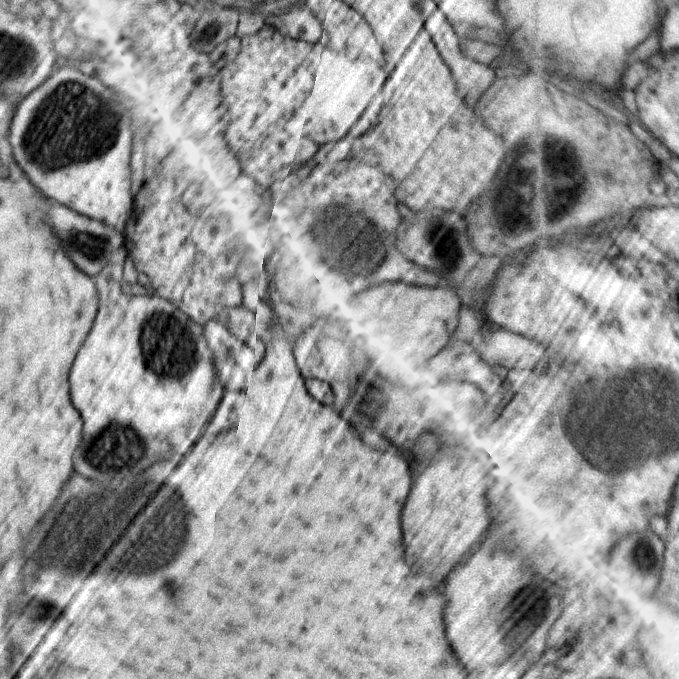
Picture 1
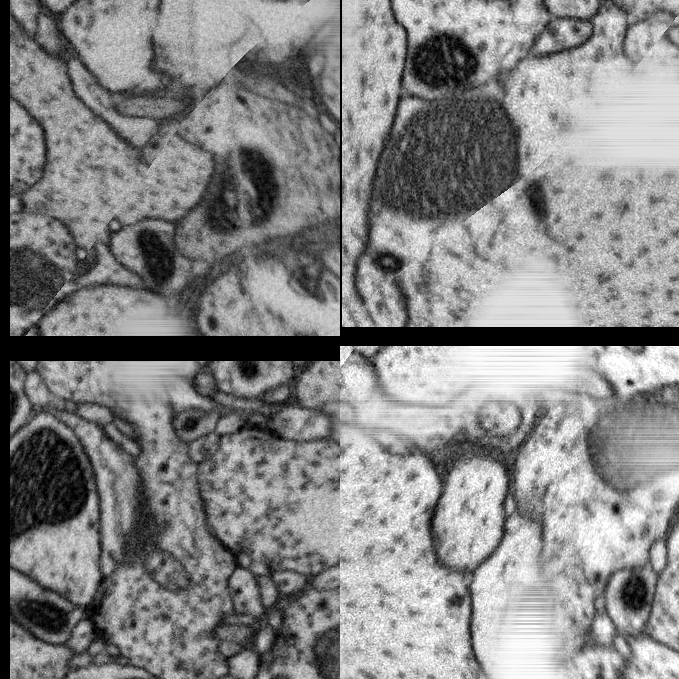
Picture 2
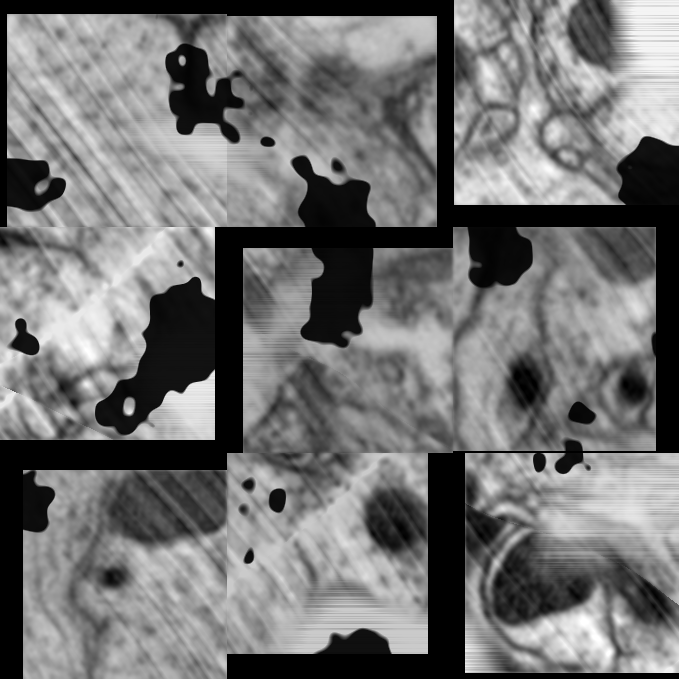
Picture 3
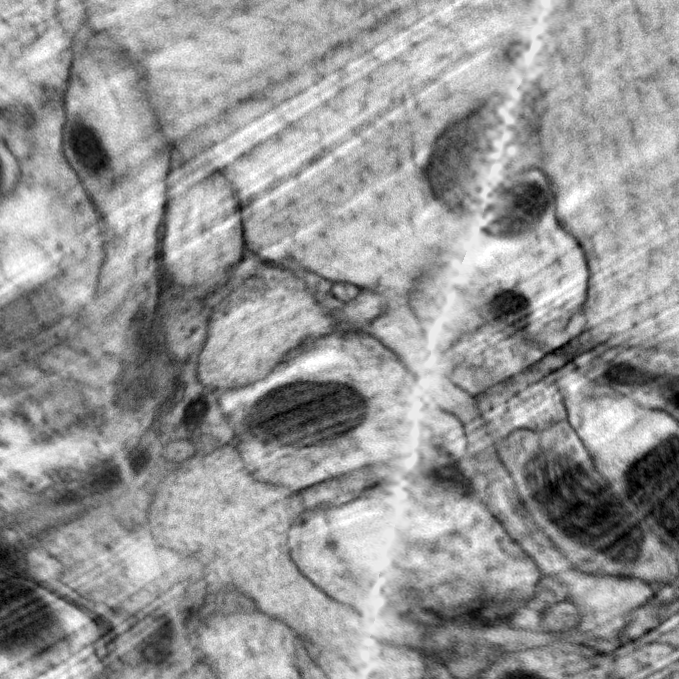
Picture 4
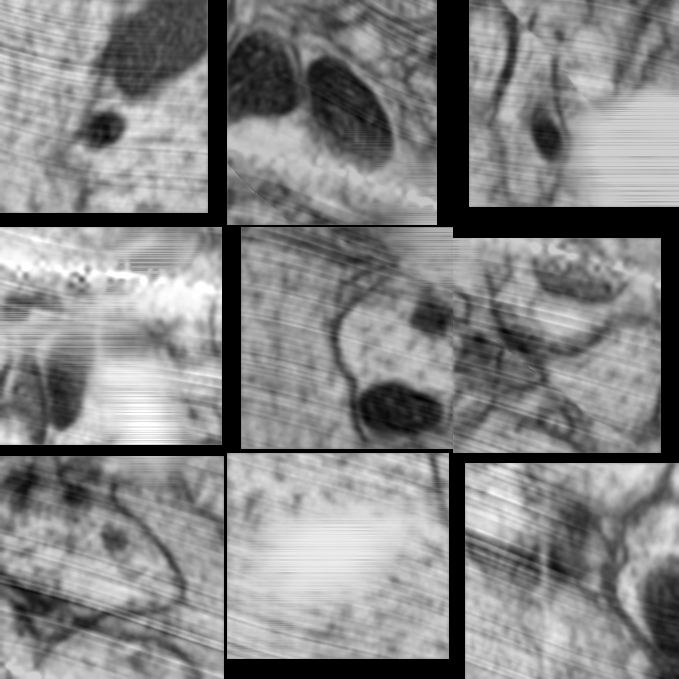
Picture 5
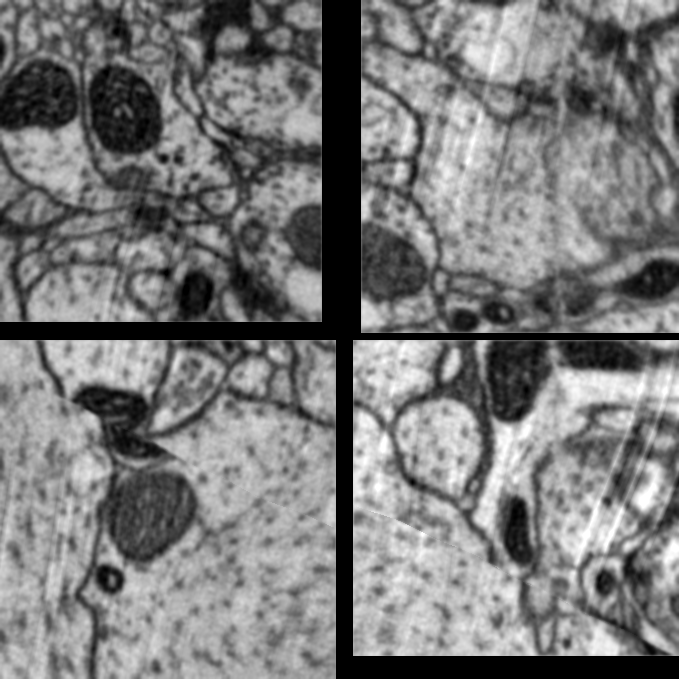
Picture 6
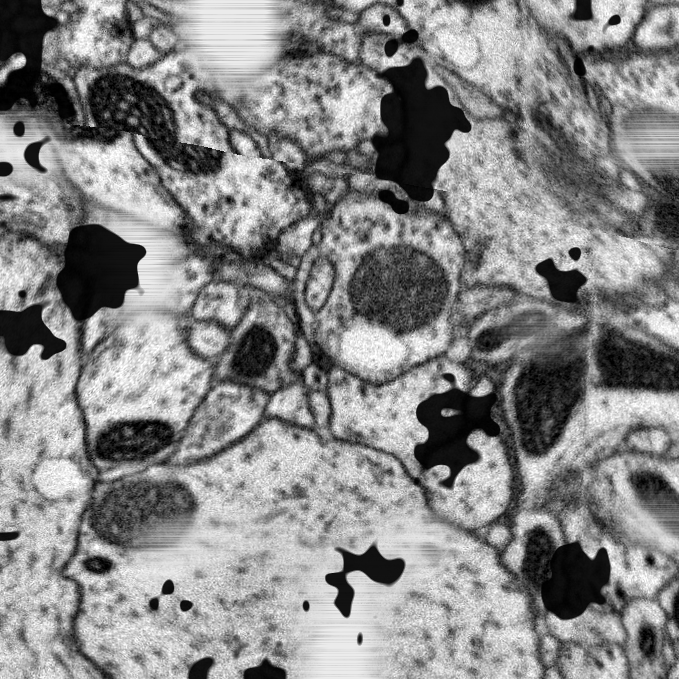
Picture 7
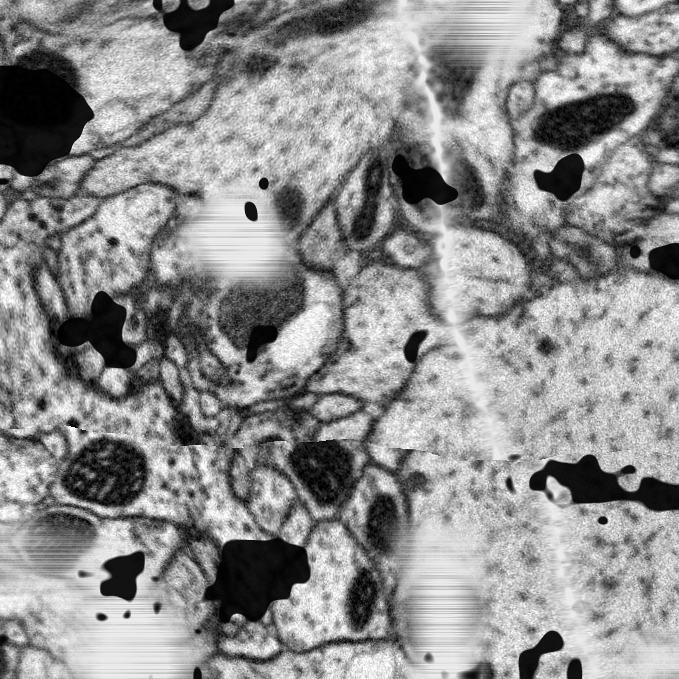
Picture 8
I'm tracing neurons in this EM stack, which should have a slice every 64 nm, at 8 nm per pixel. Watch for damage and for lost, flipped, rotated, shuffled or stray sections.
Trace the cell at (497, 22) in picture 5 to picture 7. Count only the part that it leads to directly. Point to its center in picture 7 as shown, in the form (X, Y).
(469, 485)

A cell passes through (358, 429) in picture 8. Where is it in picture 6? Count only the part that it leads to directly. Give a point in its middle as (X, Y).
(251, 376)

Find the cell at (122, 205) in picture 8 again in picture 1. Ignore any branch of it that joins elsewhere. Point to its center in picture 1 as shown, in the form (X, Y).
(297, 112)

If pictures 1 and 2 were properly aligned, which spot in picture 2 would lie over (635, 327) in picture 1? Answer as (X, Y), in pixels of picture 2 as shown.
(659, 351)

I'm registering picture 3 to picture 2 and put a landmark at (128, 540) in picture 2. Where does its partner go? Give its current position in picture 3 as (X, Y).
(640, 617)

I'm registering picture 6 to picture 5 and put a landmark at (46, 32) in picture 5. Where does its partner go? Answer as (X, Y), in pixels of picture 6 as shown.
(41, 484)

